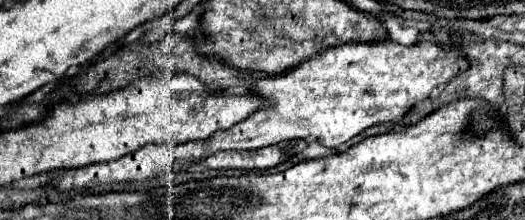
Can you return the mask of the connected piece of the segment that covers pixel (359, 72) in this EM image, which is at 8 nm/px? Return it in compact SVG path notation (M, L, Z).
M395 41L345 43L309 57L285 75L255 79L255 95L271 105L257 109L231 129L215 131L209 139L201 141L187 141L181 145L145 145L117 161L57 171L51 175L49 185L59 193L65 193L75 189L93 189L97 185L147 181L165 175L181 159L197 163L221 149L259 149L289 139L321 139L327 147L339 147L377 123L401 121L413 105L427 99L435 87L449 83L463 69L467 69L467 59L461 49L447 51L429 41L421 41L411 47Z

